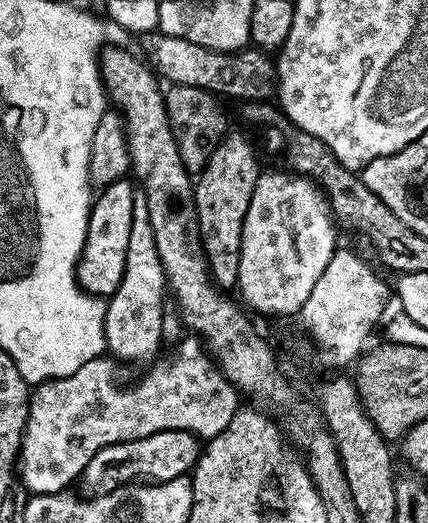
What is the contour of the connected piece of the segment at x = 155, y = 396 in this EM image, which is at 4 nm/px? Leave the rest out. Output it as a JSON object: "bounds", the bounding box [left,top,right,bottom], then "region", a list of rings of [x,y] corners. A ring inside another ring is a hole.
{"bounds":[19,336,239,495],"region":[[[196,336],[182,337],[181,341],[176,343],[175,349],[177,350],[173,354],[173,359],[170,362],[158,361],[158,366],[150,365],[148,367],[149,374],[145,374],[138,380],[134,386],[120,386],[117,383],[117,370],[114,359],[109,356],[102,356],[99,358],[92,358],[87,360],[87,364],[83,364],[83,368],[79,368],[79,372],[75,372],[71,376],[66,378],[54,378],[47,382],[42,382],[32,391],[29,400],[29,419],[25,425],[25,435],[21,441],[21,452],[19,455],[19,482],[30,495],[34,494],[59,494],[70,489],[69,486],[73,481],[80,479],[85,473],[85,466],[95,456],[95,452],[99,452],[103,448],[107,448],[111,444],[119,444],[120,442],[126,442],[127,440],[135,440],[136,438],[142,438],[143,436],[151,436],[155,432],[163,432],[164,430],[186,430],[192,434],[197,435],[202,440],[208,440],[219,436],[219,432],[223,432],[223,428],[227,428],[227,424],[231,424],[231,420],[236,416],[239,403],[239,391],[232,382],[225,379],[225,375],[217,369],[216,362],[213,361],[208,350],[205,349],[200,338]]]}

